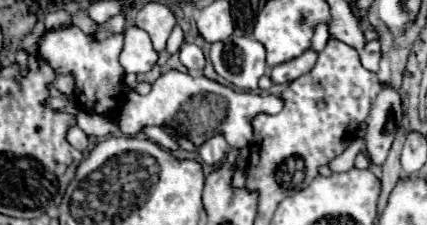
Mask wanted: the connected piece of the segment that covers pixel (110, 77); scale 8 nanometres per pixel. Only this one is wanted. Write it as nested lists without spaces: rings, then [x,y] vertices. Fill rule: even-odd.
[[[62,27],[58,31],[46,31],[40,41],[40,55],[56,71],[56,75],[74,77],[74,95],[80,107],[114,119],[126,99],[124,91],[124,67],[120,67],[120,47],[124,47],[124,35],[110,35],[104,41],[88,37],[78,27]]]

